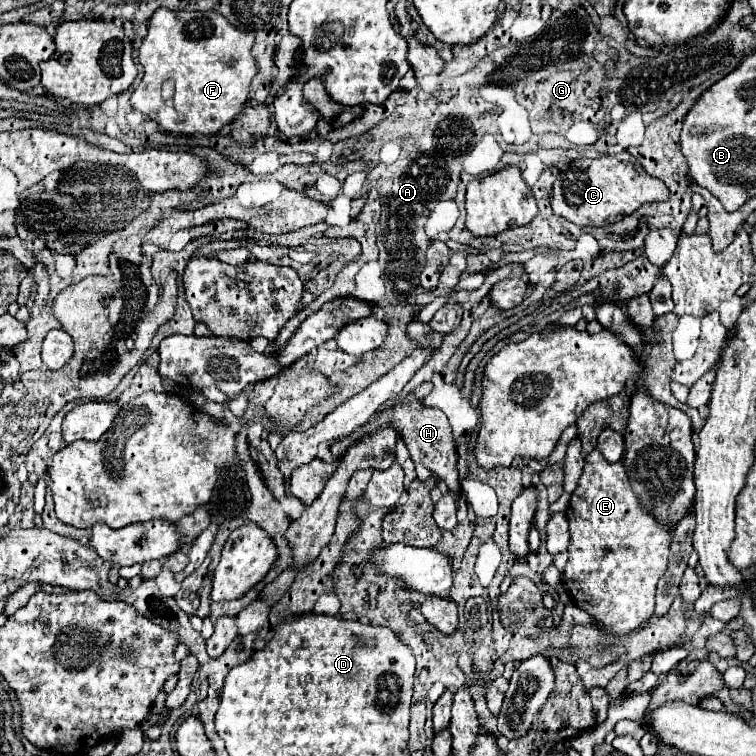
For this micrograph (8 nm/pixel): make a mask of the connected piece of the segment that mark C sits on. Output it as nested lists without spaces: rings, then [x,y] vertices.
[[[629,152],[603,154],[595,158],[577,158],[561,170],[553,182],[553,212],[577,226],[607,226],[629,216],[647,202],[663,202],[669,190],[663,182],[641,170]]]

